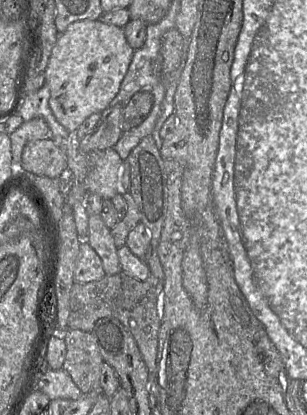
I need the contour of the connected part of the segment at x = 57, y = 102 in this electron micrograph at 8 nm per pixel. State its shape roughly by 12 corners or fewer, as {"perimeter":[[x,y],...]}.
{"perimeter":[[72,23],[45,71],[70,133],[117,96],[133,50],[122,28]]}

